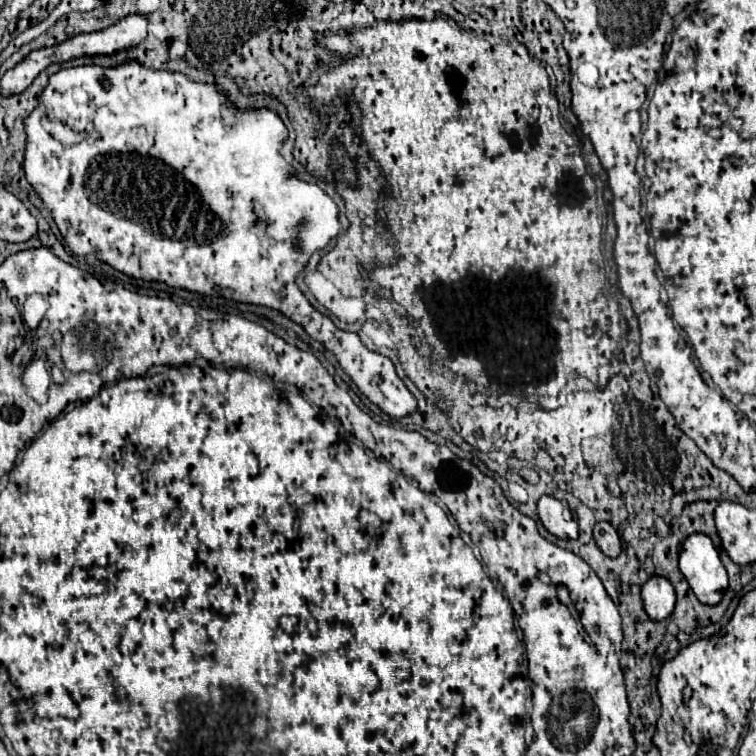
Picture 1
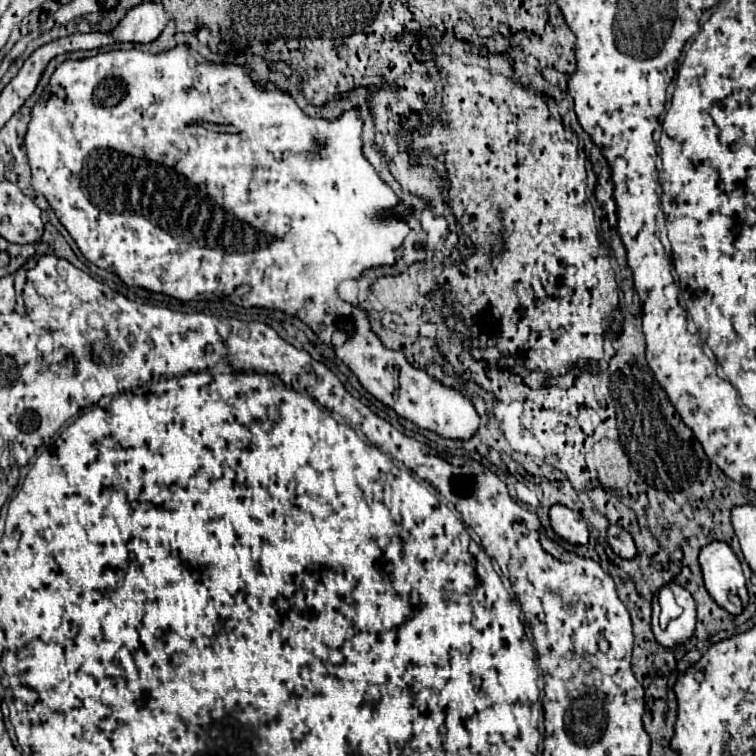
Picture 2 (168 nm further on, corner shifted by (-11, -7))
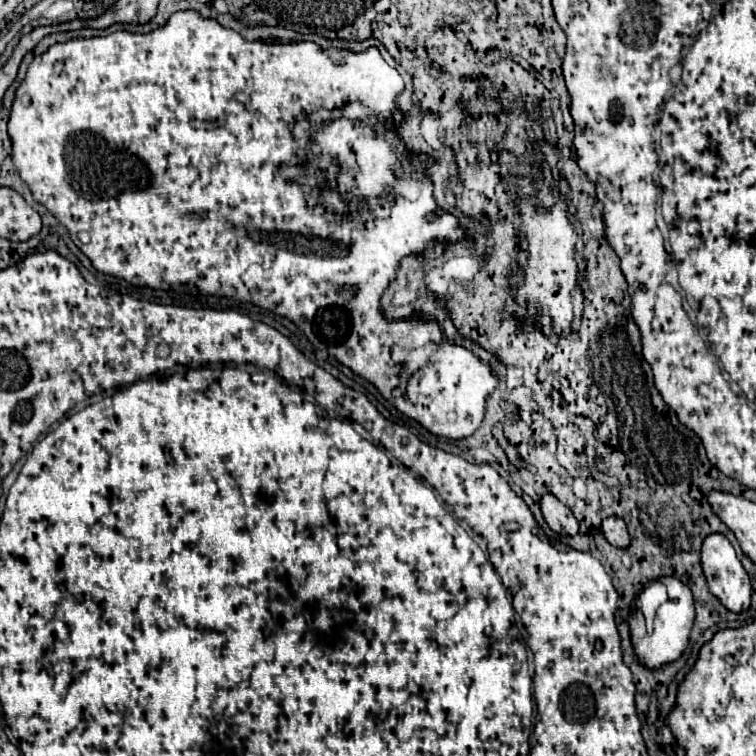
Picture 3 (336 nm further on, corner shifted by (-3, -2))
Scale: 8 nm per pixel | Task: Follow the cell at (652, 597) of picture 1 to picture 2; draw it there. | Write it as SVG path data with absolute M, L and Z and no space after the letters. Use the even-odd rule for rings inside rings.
M669 584L669 588L673 590L675 594L675 602L679 606L683 606L683 614L677 618L677 620L671 620L667 624L665 630L659 628L659 604L657 600L653 600L653 614L651 614L651 628L653 628L653 634L655 634L655 640L665 646L665 648L675 648L677 644L683 644L687 642L691 636L693 636L693 630L695 630L695 600L693 596L689 594L689 590L685 590L683 586L679 584Z

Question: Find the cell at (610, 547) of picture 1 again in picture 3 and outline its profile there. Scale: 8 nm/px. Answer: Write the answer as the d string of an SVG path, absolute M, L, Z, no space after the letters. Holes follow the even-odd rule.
M607 517L601 525L601 531L605 535L605 539L613 545L613 547L619 547L619 549L625 549L631 541L629 533L627 533L627 527L625 527L625 521L619 519L619 517Z

